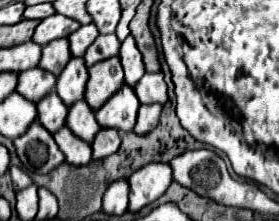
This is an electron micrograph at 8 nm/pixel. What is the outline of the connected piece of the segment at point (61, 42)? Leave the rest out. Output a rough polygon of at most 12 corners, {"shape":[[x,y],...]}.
{"shape":[[67,38],[43,46],[39,68],[57,76],[69,60]]}

